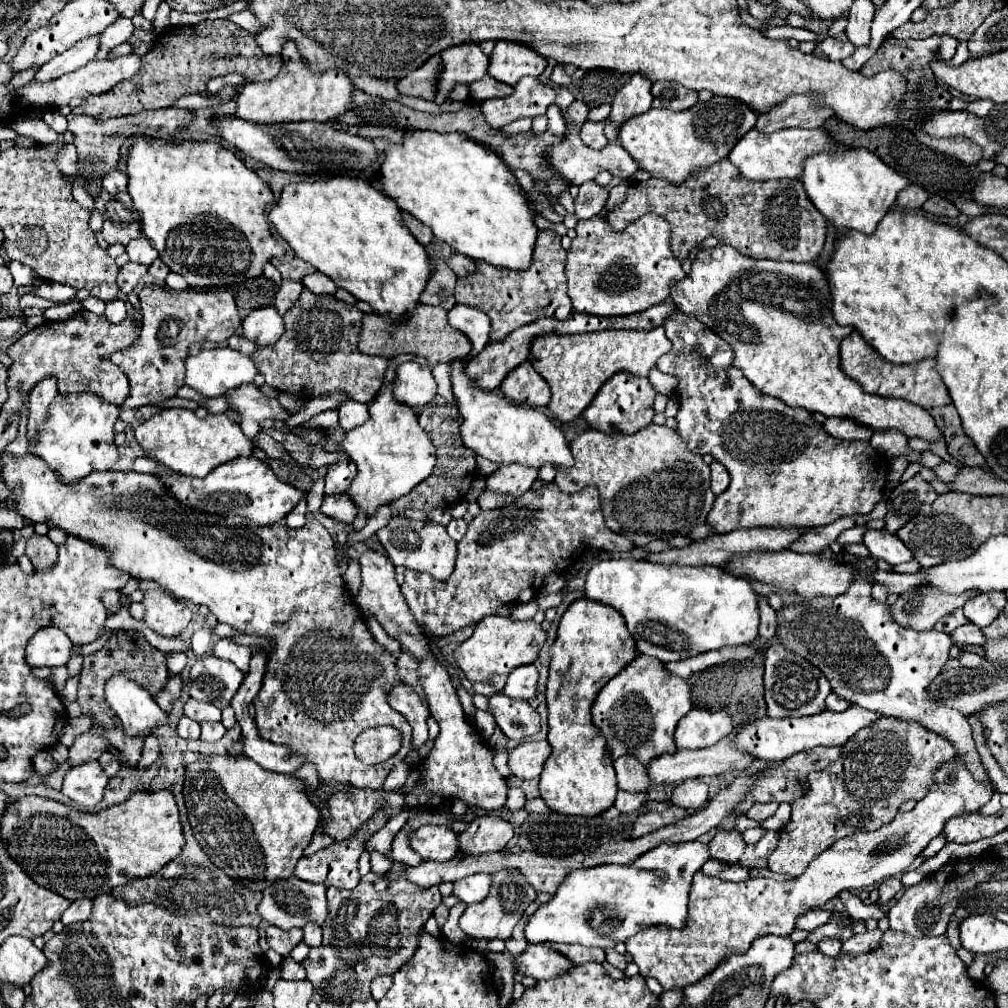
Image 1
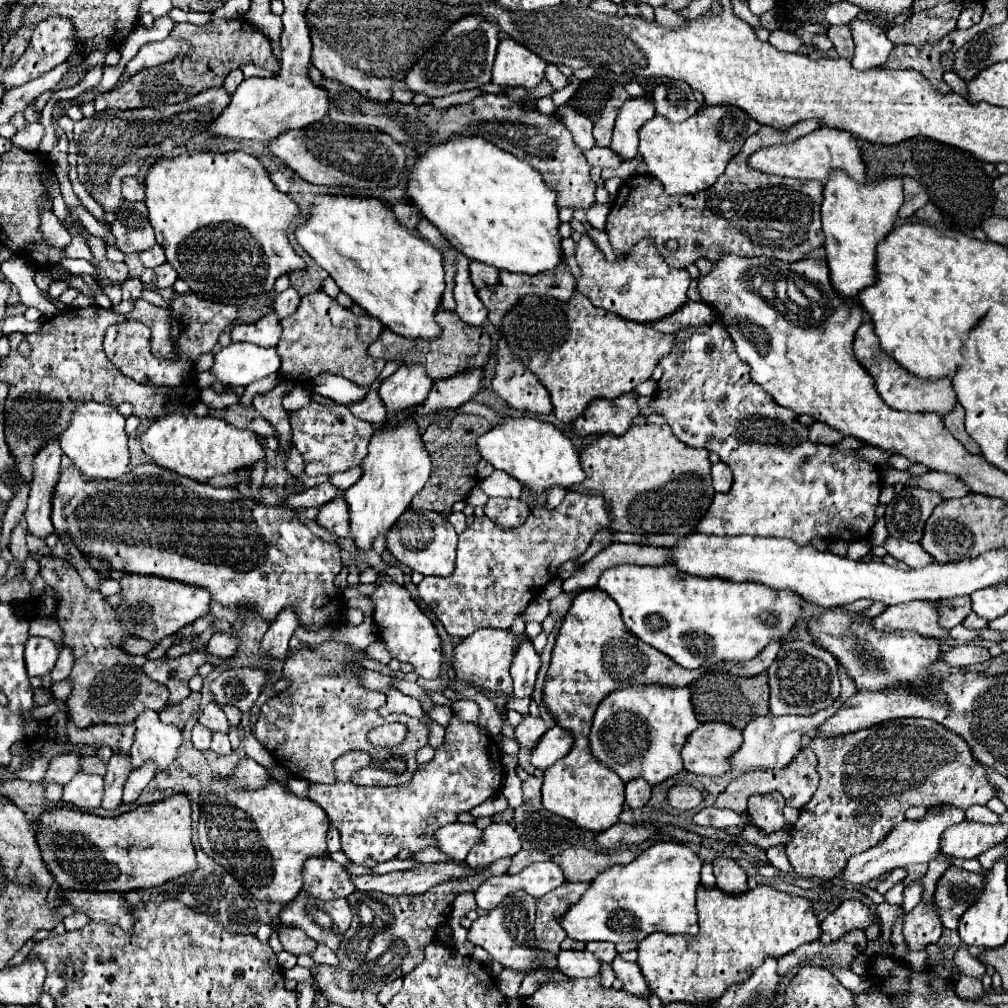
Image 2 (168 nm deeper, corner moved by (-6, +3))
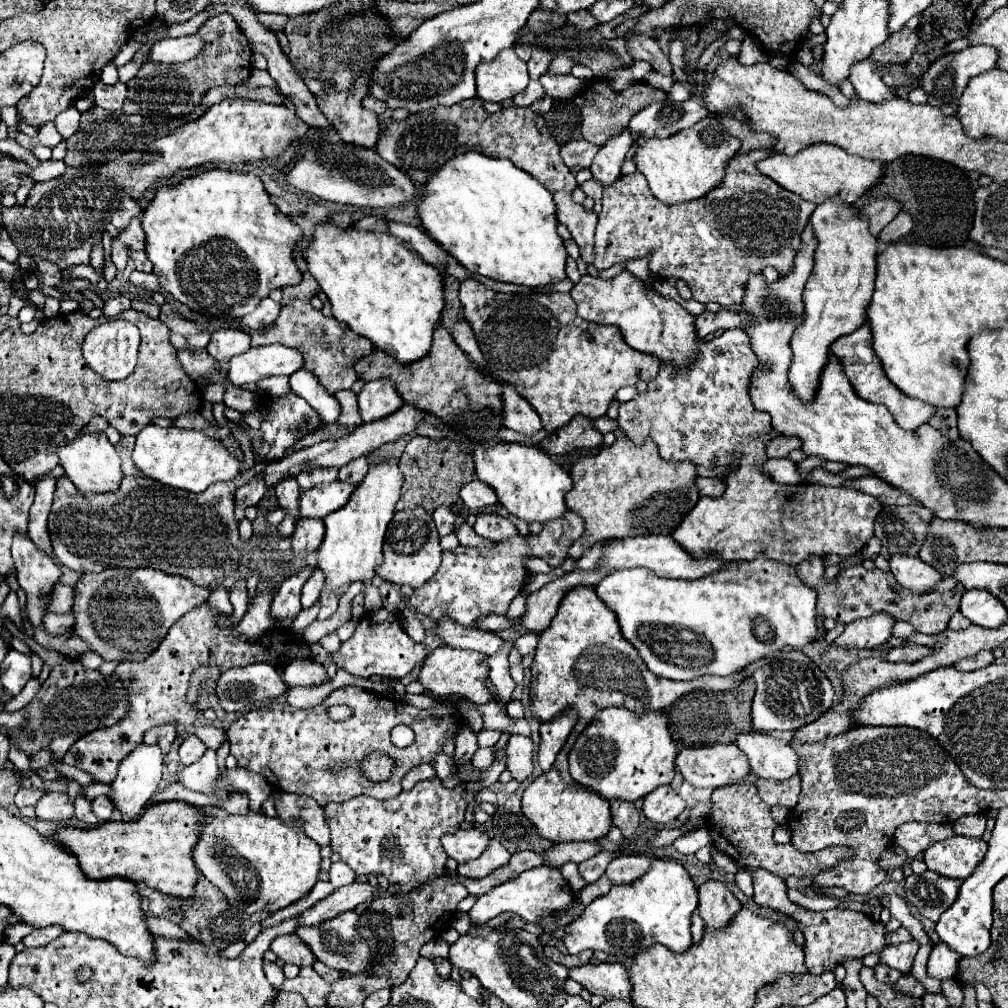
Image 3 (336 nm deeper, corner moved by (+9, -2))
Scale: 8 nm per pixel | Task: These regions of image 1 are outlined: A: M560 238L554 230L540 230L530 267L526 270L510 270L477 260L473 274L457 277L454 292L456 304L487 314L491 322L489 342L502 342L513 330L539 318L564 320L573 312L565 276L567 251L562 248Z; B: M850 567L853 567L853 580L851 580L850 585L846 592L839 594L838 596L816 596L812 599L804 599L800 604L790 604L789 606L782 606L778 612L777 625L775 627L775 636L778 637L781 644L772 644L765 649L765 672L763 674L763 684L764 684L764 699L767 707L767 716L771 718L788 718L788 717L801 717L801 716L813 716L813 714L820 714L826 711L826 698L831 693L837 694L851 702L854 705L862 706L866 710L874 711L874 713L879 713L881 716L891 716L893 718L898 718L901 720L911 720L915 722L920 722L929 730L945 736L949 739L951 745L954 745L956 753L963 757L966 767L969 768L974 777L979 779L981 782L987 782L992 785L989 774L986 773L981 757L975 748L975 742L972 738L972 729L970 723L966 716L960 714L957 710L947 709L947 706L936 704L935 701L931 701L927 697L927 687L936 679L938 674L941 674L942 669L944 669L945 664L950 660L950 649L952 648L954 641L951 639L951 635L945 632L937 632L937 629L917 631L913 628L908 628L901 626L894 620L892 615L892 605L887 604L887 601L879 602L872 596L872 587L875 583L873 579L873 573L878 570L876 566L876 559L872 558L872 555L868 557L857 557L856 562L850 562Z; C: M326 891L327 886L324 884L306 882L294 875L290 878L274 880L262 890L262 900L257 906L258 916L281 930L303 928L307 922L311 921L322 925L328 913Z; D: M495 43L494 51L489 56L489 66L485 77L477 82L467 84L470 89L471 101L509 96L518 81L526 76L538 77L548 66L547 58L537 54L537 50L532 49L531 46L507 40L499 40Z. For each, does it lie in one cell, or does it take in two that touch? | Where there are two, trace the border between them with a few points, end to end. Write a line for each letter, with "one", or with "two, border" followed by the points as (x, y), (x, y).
A: one
B: two, border (780, 644), (815, 665), (824, 674), (832, 692)
C: one
D: two, border (487, 73), (500, 81), (512, 87)

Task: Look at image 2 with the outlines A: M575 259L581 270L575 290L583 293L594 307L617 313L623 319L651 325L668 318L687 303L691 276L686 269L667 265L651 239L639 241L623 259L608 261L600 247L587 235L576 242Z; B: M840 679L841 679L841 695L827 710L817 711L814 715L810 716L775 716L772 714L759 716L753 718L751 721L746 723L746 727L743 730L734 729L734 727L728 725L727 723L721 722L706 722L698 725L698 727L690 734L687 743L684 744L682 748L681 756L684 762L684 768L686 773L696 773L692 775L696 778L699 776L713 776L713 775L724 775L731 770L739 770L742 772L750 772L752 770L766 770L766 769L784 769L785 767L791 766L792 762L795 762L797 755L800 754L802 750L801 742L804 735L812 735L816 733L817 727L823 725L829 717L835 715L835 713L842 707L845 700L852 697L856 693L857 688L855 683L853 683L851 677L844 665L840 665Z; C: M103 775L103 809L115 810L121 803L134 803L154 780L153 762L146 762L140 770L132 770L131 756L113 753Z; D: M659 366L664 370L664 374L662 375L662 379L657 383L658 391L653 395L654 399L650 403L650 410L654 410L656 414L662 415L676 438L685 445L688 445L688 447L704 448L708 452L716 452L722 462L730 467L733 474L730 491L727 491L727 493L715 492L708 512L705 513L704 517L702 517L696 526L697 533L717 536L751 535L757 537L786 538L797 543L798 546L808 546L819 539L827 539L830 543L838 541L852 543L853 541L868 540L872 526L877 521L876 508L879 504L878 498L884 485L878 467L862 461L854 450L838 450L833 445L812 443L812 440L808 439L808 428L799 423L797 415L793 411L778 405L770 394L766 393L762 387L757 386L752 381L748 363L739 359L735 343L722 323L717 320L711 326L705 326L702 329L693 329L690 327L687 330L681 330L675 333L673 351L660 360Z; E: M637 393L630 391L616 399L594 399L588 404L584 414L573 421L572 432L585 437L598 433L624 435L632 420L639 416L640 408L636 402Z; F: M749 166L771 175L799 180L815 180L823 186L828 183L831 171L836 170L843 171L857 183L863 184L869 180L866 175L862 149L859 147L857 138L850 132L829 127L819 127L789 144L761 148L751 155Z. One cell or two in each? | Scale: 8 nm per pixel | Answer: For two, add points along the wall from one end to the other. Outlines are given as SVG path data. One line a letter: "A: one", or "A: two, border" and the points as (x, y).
A: one
B: two, border (743, 730), (743, 740), (730, 760), (731, 769)
C: two, border (133, 770), (123, 784), (120, 796), (122, 802)
D: one
E: one
F: one

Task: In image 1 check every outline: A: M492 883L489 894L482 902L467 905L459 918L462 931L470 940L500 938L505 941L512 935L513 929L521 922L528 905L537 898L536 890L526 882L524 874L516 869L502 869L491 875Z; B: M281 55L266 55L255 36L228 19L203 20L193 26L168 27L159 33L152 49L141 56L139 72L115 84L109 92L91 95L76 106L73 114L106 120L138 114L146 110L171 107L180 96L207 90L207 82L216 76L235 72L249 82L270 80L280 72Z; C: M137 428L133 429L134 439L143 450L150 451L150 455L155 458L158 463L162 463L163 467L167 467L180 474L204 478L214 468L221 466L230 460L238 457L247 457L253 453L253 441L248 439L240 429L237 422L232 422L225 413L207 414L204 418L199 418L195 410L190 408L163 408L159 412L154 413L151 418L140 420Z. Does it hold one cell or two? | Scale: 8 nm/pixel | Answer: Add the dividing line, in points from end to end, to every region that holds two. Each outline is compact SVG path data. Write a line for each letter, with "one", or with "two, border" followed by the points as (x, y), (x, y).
A: one
B: one
C: one

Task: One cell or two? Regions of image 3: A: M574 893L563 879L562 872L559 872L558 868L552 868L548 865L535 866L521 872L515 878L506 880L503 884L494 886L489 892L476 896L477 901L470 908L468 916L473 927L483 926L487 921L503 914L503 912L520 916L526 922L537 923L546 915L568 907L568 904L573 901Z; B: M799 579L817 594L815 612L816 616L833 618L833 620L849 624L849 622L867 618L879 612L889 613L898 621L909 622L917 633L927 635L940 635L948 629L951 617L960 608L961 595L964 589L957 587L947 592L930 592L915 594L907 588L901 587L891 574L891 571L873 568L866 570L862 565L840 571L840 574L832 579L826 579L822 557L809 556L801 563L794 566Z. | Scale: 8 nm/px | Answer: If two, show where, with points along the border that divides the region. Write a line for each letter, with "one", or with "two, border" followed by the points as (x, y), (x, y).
A: one
B: one

